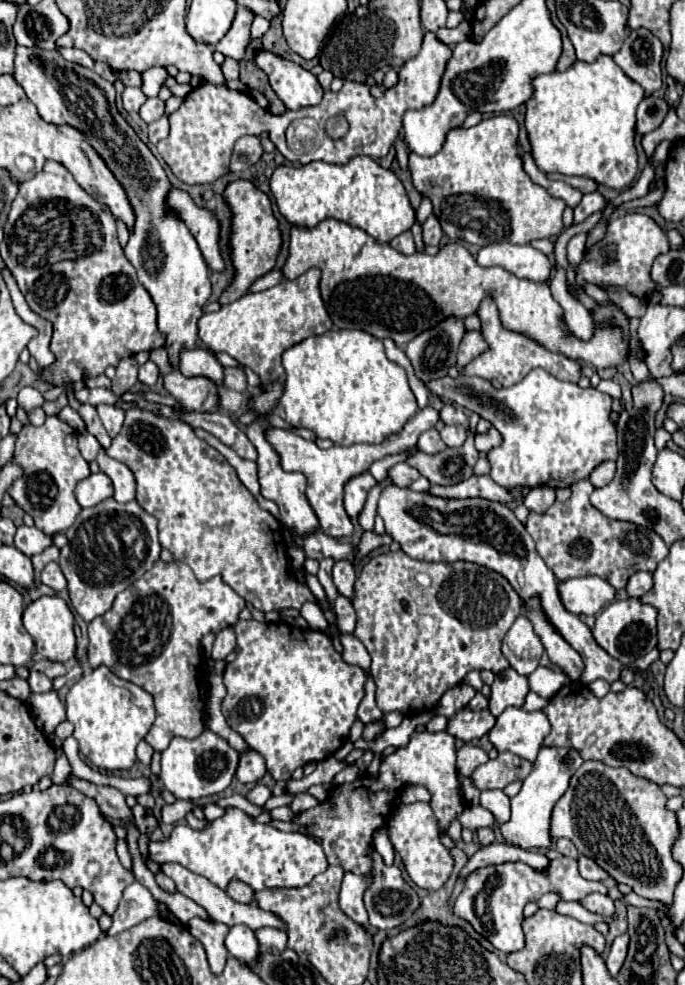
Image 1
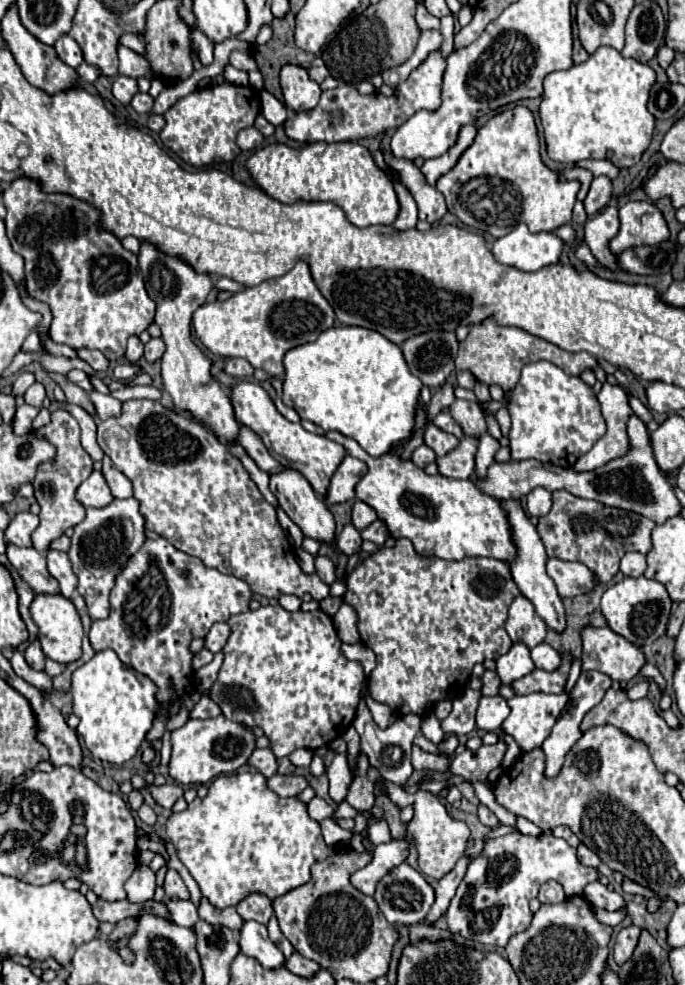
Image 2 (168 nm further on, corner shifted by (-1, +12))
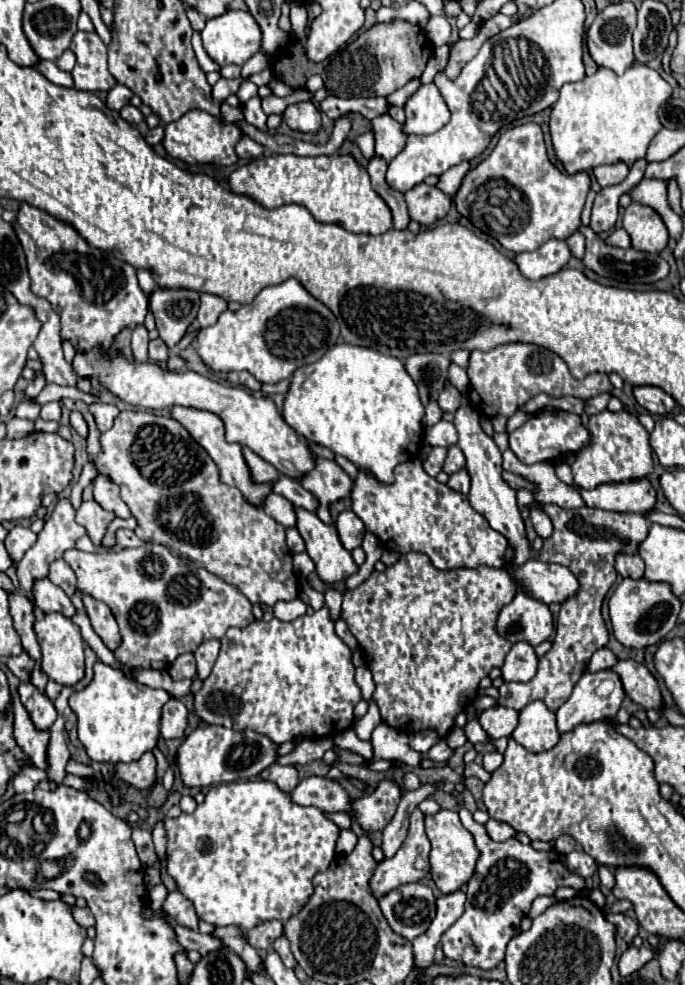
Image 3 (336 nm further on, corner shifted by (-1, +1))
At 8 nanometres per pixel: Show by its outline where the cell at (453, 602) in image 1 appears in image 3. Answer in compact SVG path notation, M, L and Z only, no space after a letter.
M406 553L400 561L386 567L386 571L372 571L362 585L348 589L344 593L342 619L364 649L368 669L376 683L372 699L380 709L382 721L406 735L422 729L436 729L440 735L446 735L454 725L454 717L478 697L478 683L490 669L502 667L512 647L510 641L498 635L496 619L498 611L516 593L518 587L508 569L478 567L440 571L422 553Z

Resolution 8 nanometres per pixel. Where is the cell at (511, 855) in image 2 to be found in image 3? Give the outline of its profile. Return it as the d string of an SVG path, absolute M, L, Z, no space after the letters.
M460 809L460 821L474 835L480 857L474 875L468 881L464 913L442 935L440 943L448 959L480 969L492 969L504 959L508 941L520 935L520 921L530 913L532 901L538 895L554 895L560 887L572 887L574 891L580 891L586 881L580 875L574 875L566 867L566 857L554 849L536 851L530 845L522 845L518 839L496 843L486 835L484 825L478 825L472 819L472 813L466 809Z

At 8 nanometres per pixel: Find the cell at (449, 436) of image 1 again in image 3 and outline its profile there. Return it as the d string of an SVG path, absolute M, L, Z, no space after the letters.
M438 421L436 425L432 425L428 431L426 431L426 439L432 447L440 445L440 447L450 447L458 441L458 435L456 435L456 427L448 421Z

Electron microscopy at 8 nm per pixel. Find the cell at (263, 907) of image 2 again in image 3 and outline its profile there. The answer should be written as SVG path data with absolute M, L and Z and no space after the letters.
M276 919L264 921L264 923L256 925L256 927L252 927L250 931L246 931L248 943L250 943L256 951L260 951L260 953L268 951L268 949L272 947L274 939L278 939L280 935L282 935L282 923L276 921Z

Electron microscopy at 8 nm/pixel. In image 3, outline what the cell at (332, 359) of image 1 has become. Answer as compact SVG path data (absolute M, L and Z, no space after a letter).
M348 343L332 345L322 355L322 359L310 365L302 365L294 371L290 379L290 389L284 399L282 415L284 415L284 421L296 433L300 433L302 437L318 445L332 449L338 455L344 455L356 467L374 473L378 481L382 483L394 481L392 471L398 463L404 463L416 457L422 443L422 435L424 435L424 429L422 429L424 405L402 361L390 355L382 355L376 349L348 345Z

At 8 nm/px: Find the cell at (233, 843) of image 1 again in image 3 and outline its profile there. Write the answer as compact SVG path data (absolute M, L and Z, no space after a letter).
M232 781L232 783L216 785L208 791L204 803L198 805L192 815L182 813L178 819L166 819L164 829L166 829L166 839L168 839L168 873L176 881L178 891L194 903L198 917L204 919L206 923L238 925L242 931L248 931L250 927L254 927L254 925L258 925L266 919L278 919L278 921L284 923L288 917L296 915L304 907L304 903L310 899L310 895L314 891L312 889L312 877L320 871L326 871L330 861L334 859L334 845L336 845L336 839L338 839L338 831L340 831L332 821L328 821L324 817L324 813L320 809L302 807L302 805L292 803L290 795L282 793L276 787L276 783L272 783L272 781Z

